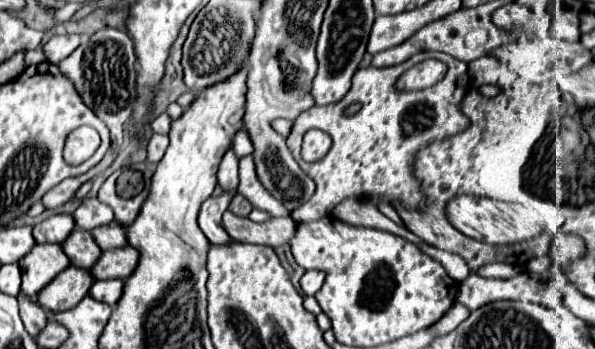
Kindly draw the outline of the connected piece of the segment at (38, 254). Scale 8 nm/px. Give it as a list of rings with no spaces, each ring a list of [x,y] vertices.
[[[37,243],[31,253],[19,261],[19,265],[23,271],[21,291],[29,297],[37,297],[47,283],[51,283],[63,269],[69,267],[69,261],[61,245]]]

